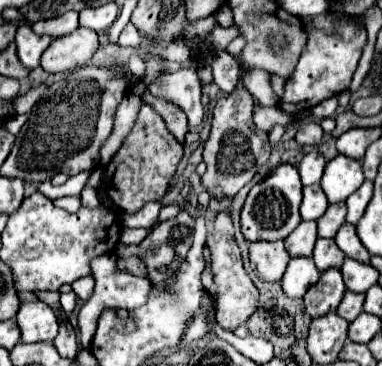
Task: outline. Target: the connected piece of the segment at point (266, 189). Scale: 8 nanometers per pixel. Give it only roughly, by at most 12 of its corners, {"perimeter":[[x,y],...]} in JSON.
{"perimeter":[[278,164],[242,206],[248,242],[284,240],[300,224],[300,174]]}

